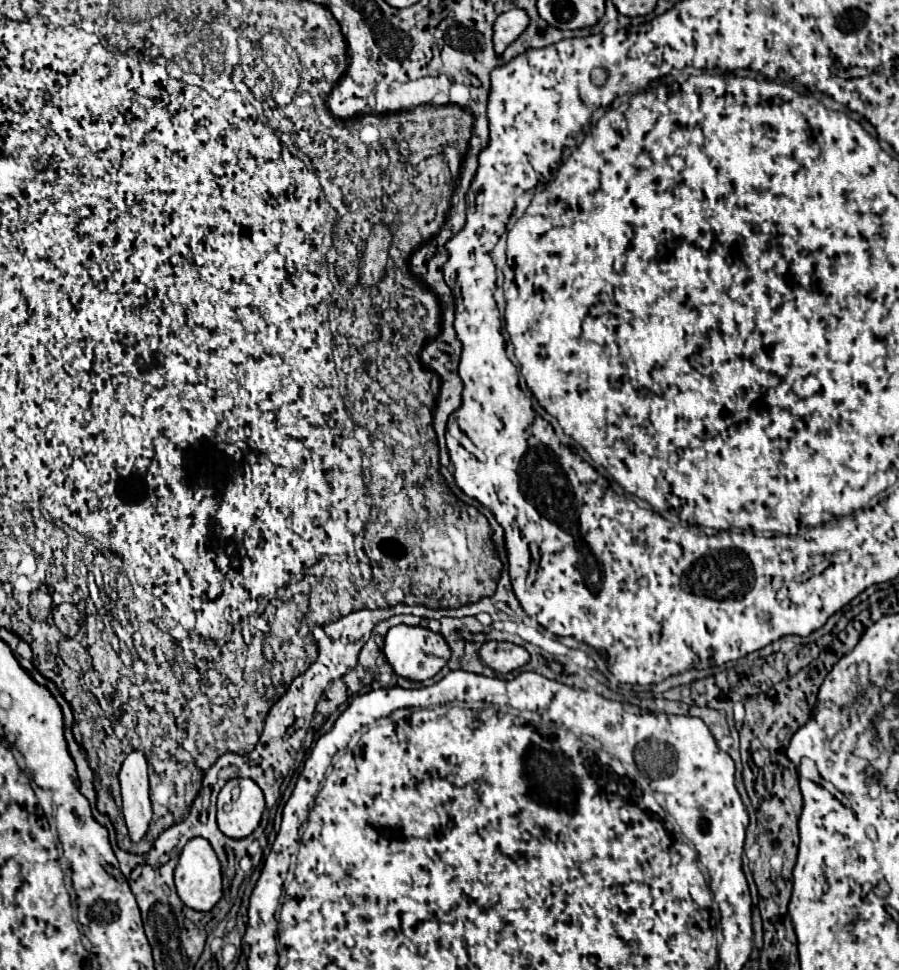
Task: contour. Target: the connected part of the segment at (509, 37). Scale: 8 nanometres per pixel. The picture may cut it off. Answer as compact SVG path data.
M511 9L497 17L493 25L493 45L497 53L503 53L509 43L513 43L529 25L529 17L523 9Z

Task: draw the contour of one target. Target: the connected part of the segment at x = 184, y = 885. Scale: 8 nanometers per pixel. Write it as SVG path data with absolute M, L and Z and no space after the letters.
M195 837L183 847L179 863L175 867L175 887L177 887L179 899L195 911L211 911L215 907L215 903L221 899L221 895L223 895L223 891L221 891L221 865L219 865L219 859L207 839Z

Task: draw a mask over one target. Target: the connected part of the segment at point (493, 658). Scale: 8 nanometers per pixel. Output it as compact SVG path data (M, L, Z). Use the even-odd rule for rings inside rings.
M507 641L483 643L479 649L479 657L489 669L497 673L511 673L529 661L529 653L523 647L517 647L515 643Z

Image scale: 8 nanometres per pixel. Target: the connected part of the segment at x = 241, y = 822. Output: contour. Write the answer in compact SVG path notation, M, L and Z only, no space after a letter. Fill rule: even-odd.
M231 779L217 799L217 823L223 835L243 839L255 831L265 811L263 791L251 779Z

